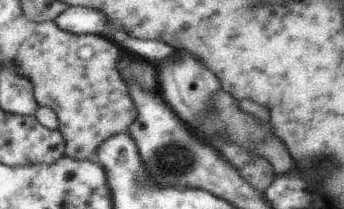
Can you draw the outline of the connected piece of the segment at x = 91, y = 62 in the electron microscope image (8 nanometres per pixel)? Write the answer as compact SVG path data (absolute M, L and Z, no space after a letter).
M56 21L38 23L32 36L27 39L16 56L19 71L30 77L35 84L38 102L52 108L60 123L60 130L67 140L67 156L79 161L89 161L100 154L101 146L113 136L130 133L141 112L134 104L129 84L120 76L118 68L122 48L105 36L73 33L64 30Z

